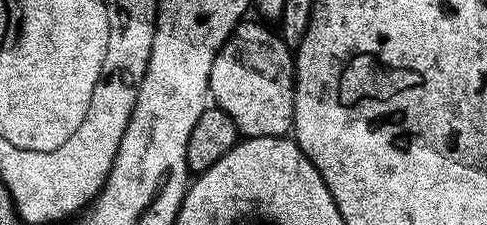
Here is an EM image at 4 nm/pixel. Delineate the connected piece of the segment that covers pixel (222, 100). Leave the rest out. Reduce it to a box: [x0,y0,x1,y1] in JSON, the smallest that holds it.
[208,21,296,139]

